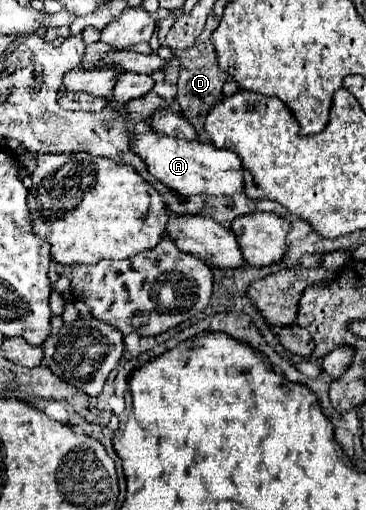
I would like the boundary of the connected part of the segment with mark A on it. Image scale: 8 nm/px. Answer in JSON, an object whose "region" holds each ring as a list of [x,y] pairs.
{"region":[[[146,131],[132,133],[130,149],[144,161],[148,173],[162,185],[174,189],[178,195],[234,195],[244,191],[244,171],[240,157],[228,149],[216,149],[210,143],[168,137],[162,133]]]}

